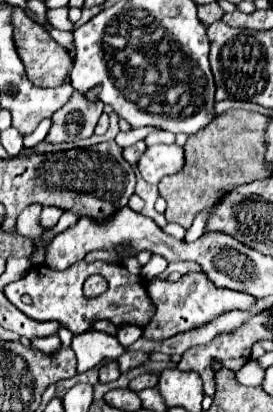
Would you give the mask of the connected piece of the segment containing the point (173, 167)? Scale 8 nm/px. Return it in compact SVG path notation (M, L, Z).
M152 145L146 149L146 153L138 161L140 175L144 181L158 185L158 181L166 175L180 173L184 169L184 149L174 145Z

